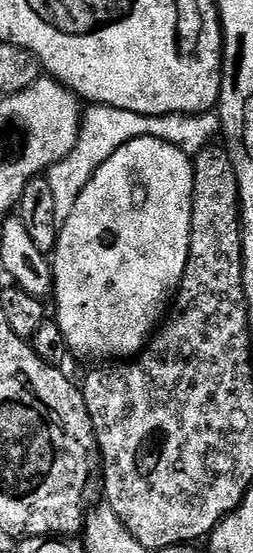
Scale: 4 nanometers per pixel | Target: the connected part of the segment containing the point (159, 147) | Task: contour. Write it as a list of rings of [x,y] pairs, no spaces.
[[[143,135],[140,139],[122,145],[94,173],[94,177],[82,189],[78,201],[74,201],[74,209],[70,209],[70,217],[59,224],[56,237],[56,250],[51,256],[52,285],[56,297],[56,314],[54,320],[61,327],[68,343],[69,352],[80,359],[104,359],[100,361],[128,361],[140,354],[148,346],[154,332],[161,326],[162,320],[169,314],[169,300],[180,290],[180,282],[188,264],[190,253],[190,237],[192,236],[192,198],[194,197],[193,160],[182,149],[170,145],[166,141],[158,141],[154,137]]]

